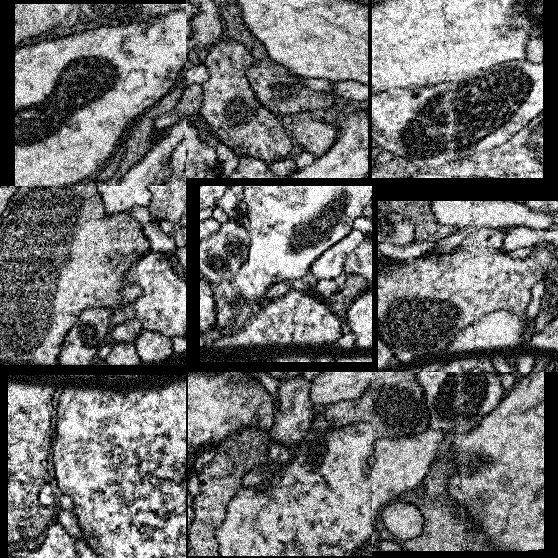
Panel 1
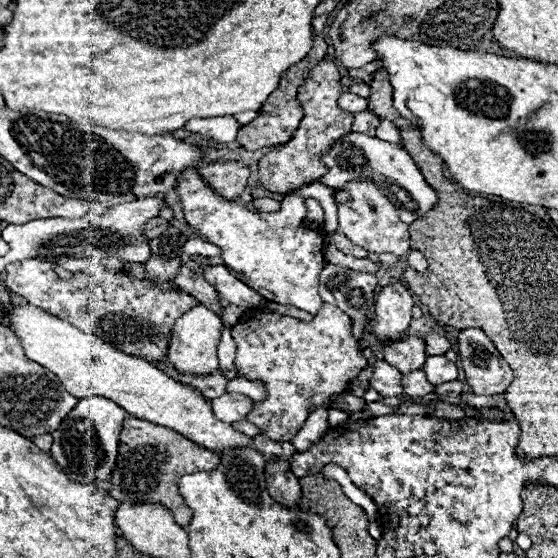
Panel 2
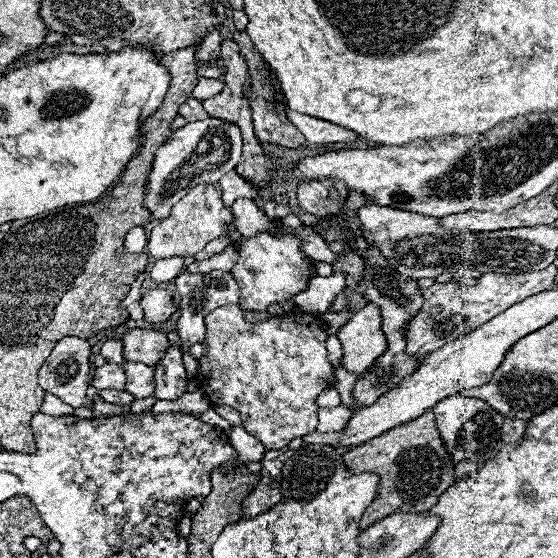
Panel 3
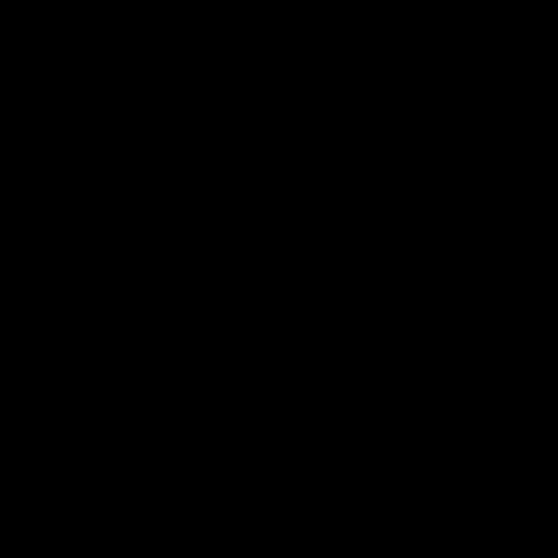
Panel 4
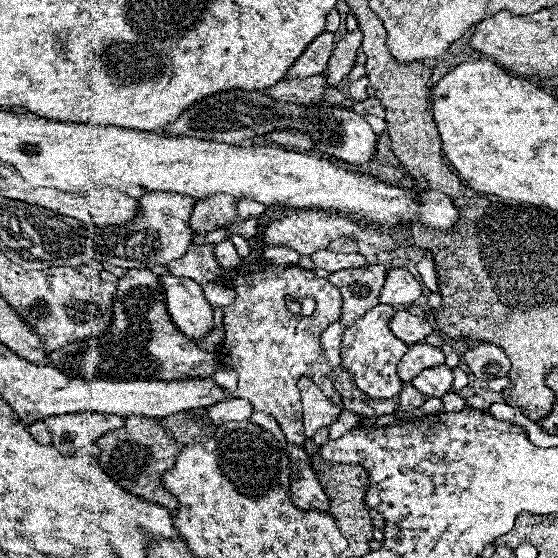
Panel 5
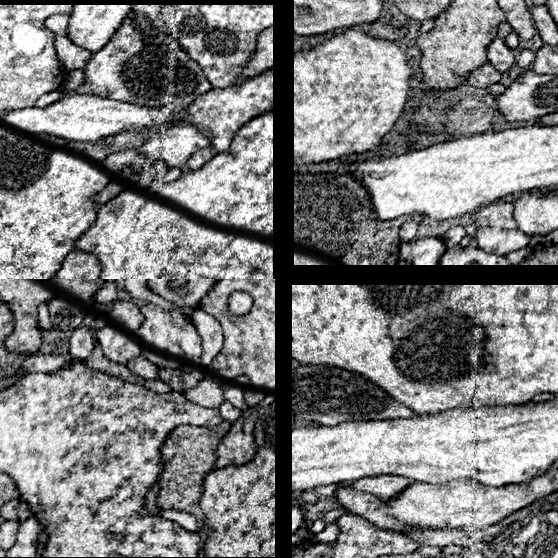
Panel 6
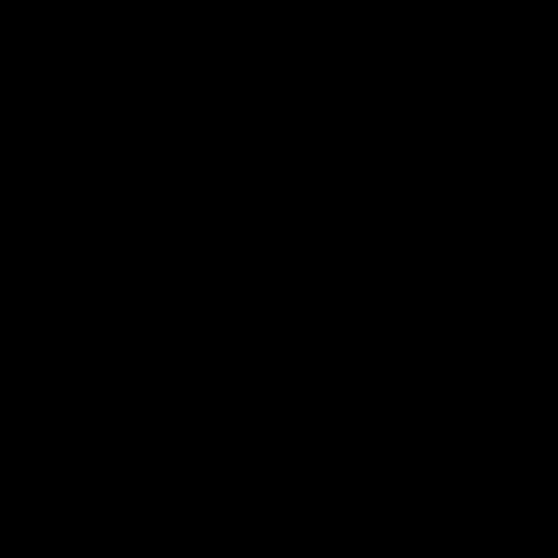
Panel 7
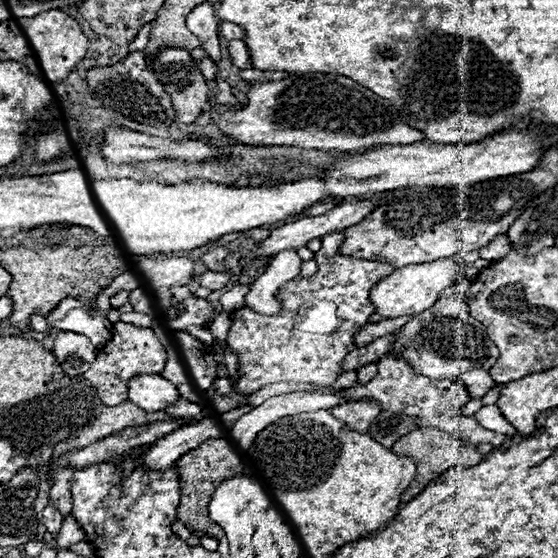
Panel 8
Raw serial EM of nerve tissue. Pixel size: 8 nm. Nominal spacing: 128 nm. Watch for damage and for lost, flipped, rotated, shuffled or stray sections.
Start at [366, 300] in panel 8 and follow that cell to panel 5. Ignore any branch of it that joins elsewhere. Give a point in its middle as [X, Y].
[271, 352]

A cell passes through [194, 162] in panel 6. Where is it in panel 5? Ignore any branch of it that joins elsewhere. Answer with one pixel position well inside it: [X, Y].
[39, 433]

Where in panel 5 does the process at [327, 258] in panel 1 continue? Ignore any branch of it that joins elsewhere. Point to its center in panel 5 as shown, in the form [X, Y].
[226, 253]

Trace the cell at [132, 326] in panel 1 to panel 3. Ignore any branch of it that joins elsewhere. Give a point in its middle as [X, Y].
[111, 350]

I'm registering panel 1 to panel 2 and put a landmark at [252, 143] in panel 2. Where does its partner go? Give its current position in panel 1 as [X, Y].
[296, 110]

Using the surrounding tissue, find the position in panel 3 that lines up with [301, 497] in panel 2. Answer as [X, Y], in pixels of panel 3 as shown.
[257, 498]

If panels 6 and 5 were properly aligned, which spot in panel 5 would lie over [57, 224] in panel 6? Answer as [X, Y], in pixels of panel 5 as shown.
[206, 524]

